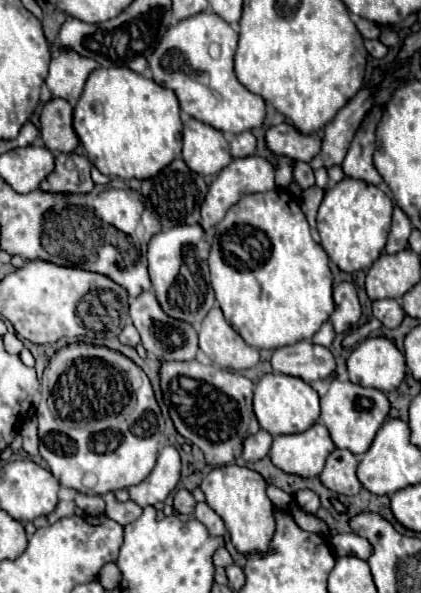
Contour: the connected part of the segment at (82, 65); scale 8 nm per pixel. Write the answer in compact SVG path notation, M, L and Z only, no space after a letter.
M55 42L51 50L51 64L49 64L49 74L45 78L45 84L51 96L65 98L75 106L87 76L95 68L99 68L95 60L79 56L77 52L71 52L69 48L63 48Z

